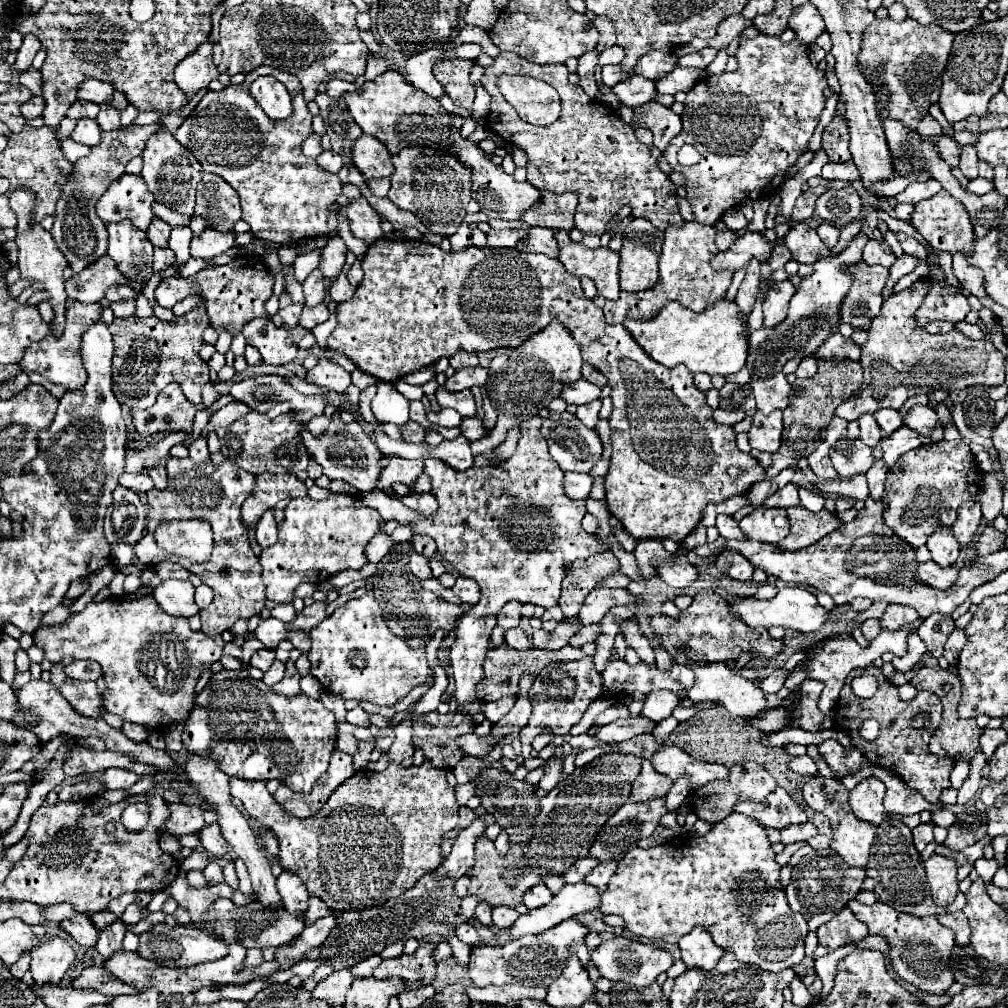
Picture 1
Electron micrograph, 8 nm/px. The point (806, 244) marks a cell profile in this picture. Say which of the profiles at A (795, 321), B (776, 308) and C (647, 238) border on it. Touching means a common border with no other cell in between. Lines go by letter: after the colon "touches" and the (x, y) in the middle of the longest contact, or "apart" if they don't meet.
A: touches (820, 258)
B: apart
C: apart

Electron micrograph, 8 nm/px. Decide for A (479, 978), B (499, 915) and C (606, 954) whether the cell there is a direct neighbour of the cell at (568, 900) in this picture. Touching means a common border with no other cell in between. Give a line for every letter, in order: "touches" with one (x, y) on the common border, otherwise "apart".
A: touches (522, 936)
B: touches (512, 923)
C: apart

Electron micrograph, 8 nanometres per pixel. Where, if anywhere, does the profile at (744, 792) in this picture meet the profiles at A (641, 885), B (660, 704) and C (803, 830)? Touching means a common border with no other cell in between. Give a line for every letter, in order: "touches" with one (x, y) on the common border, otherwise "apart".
A: touches (723, 818)
B: apart
C: apart

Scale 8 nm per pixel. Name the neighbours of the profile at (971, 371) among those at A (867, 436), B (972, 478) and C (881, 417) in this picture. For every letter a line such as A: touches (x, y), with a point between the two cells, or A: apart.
A: touches (864, 413)
B: apart
C: touches (886, 408)

